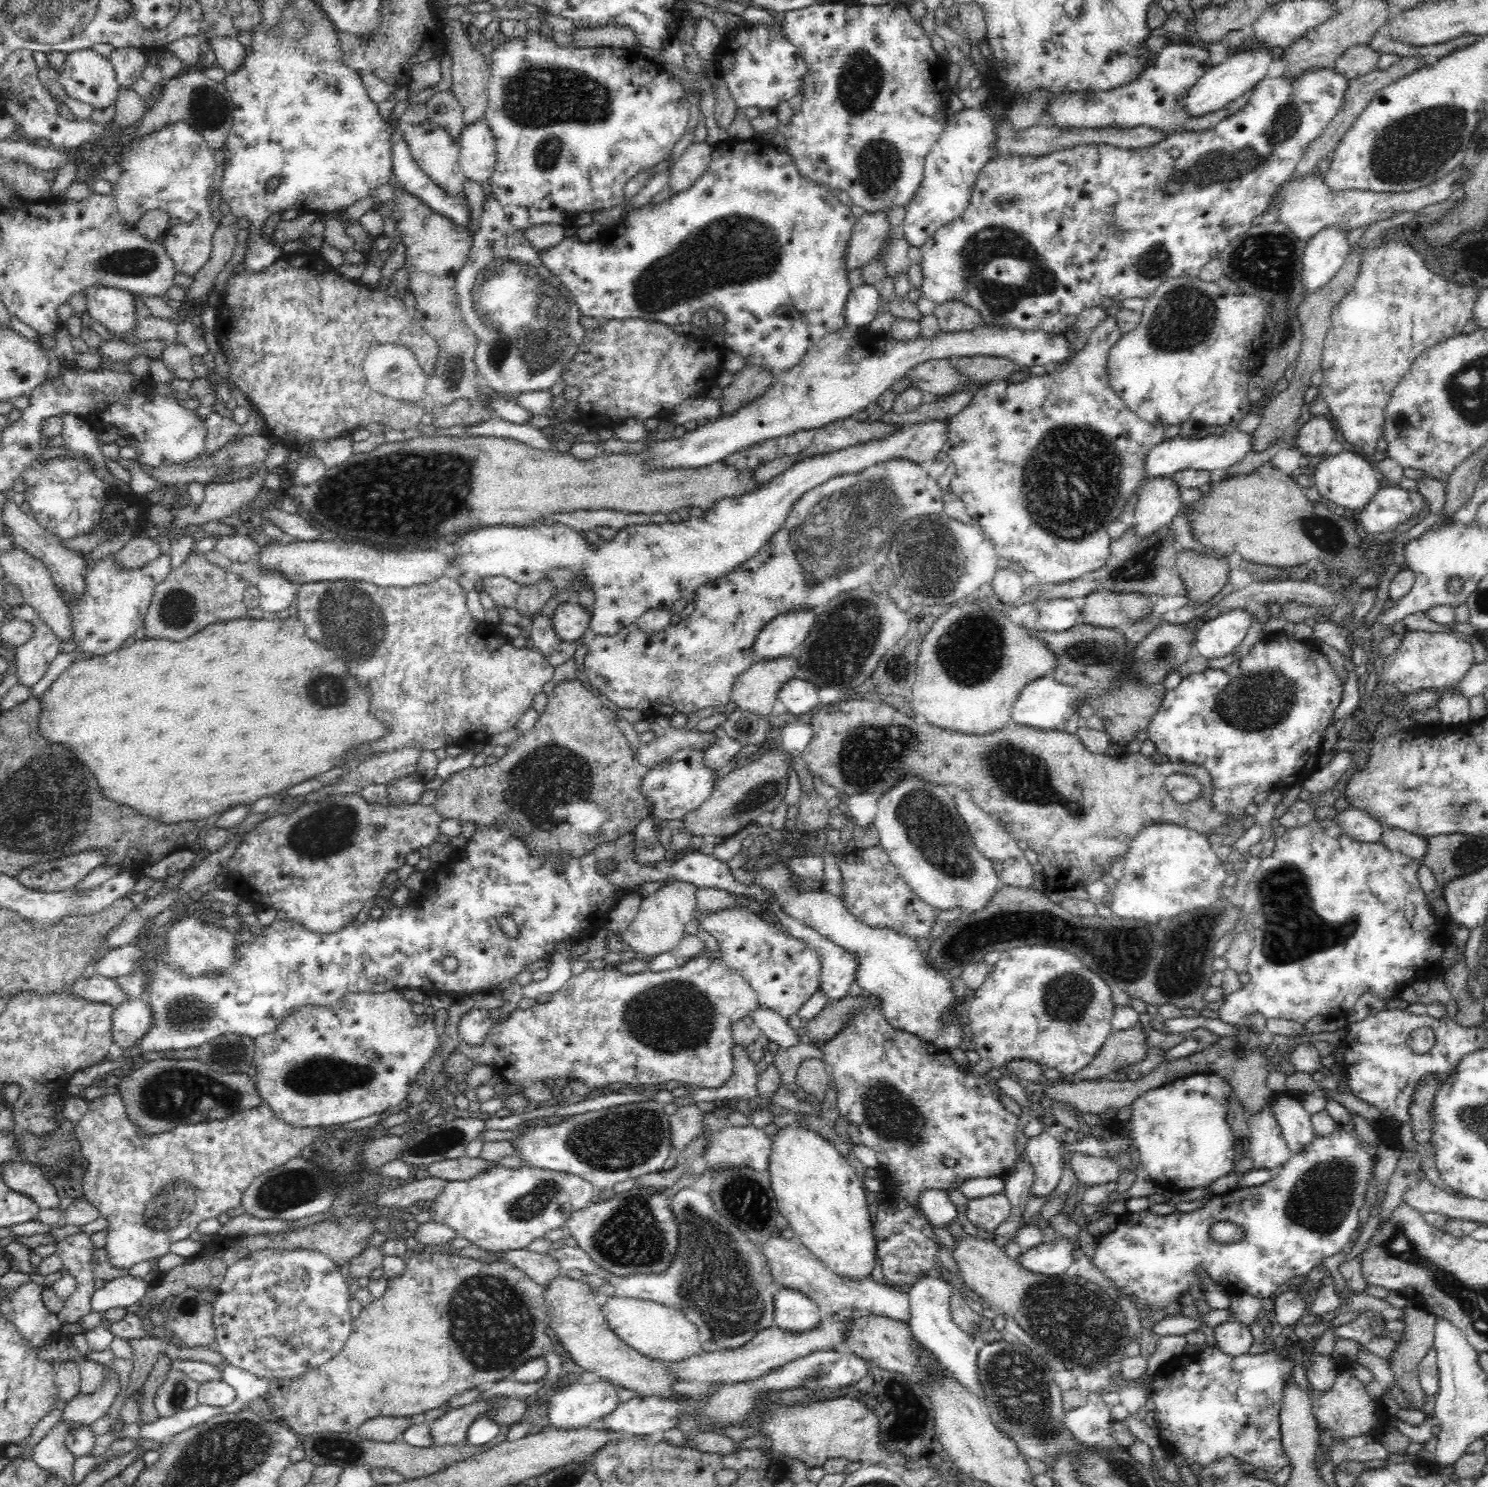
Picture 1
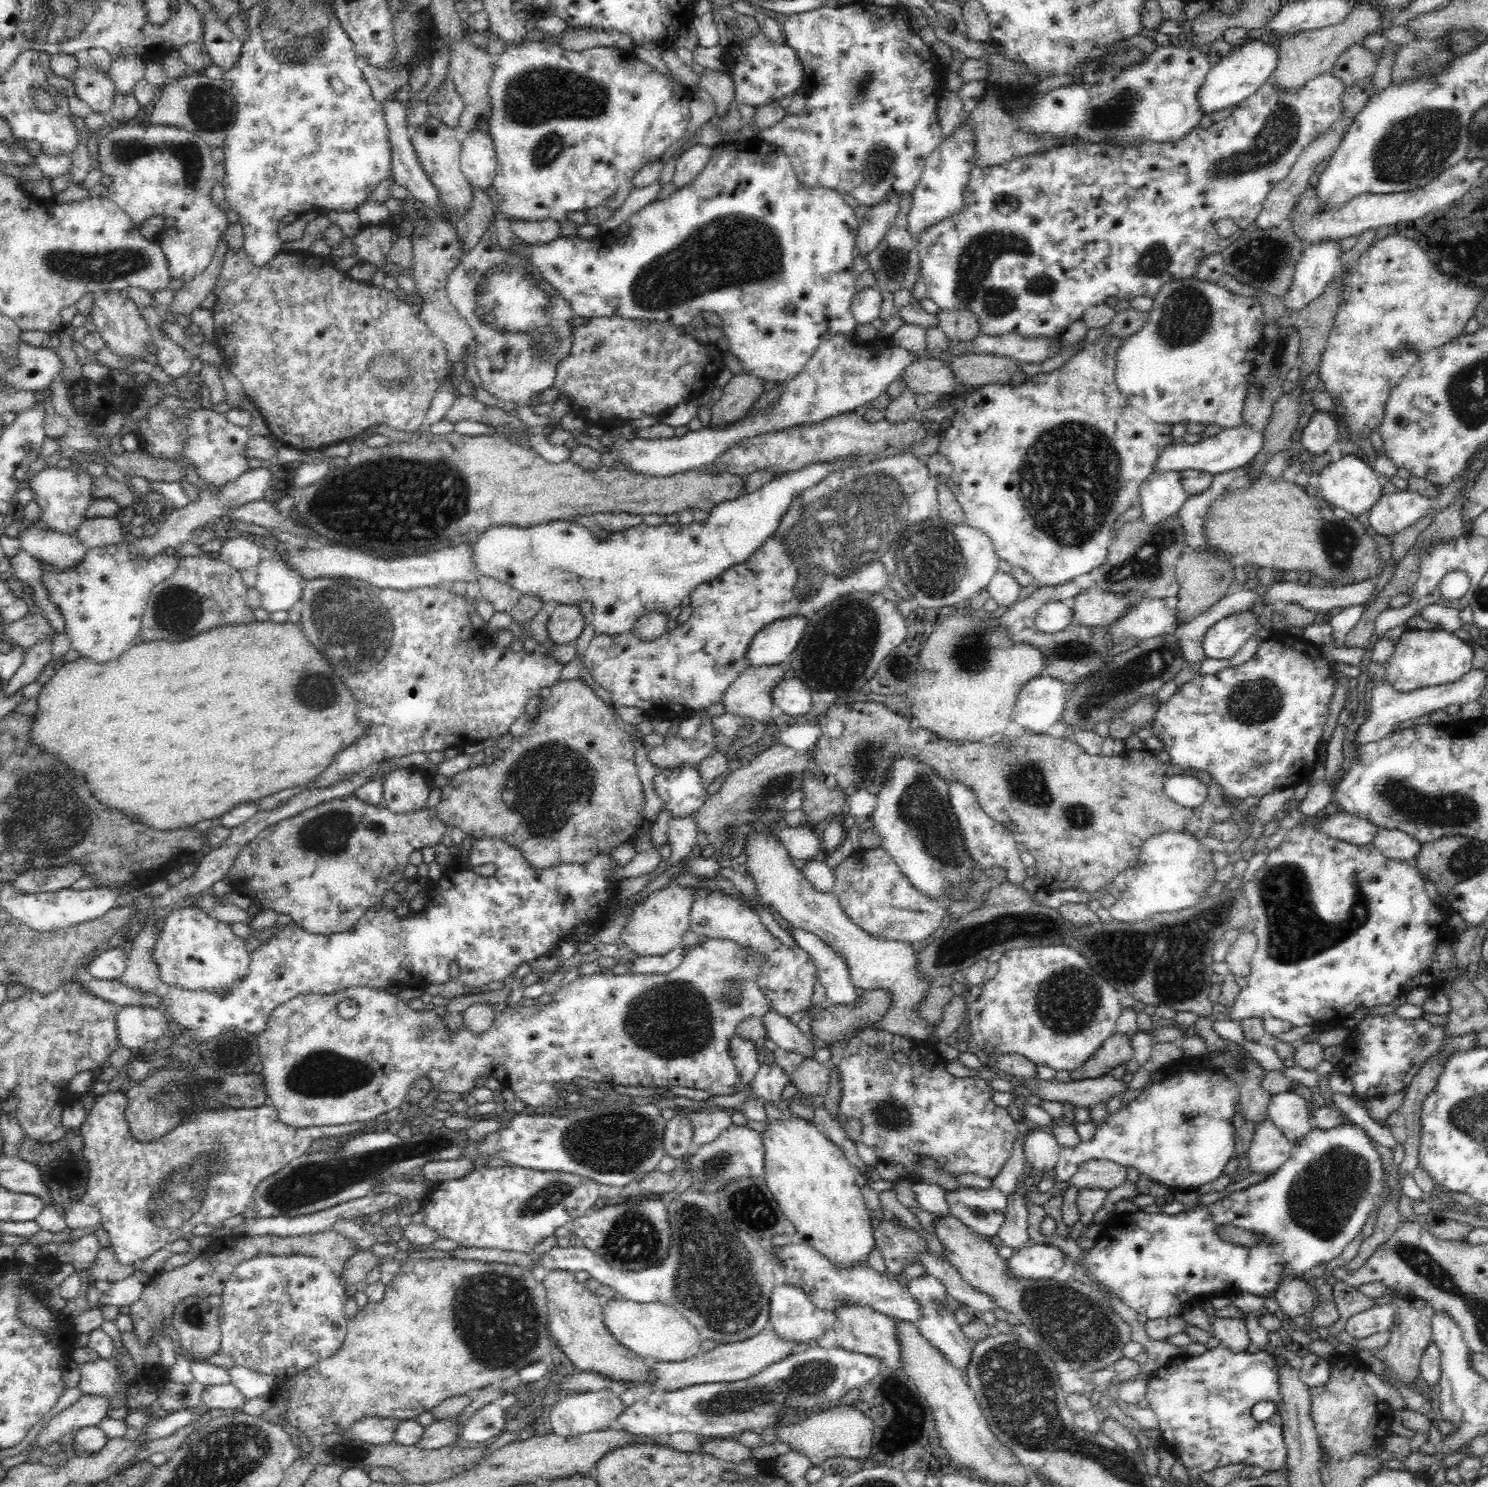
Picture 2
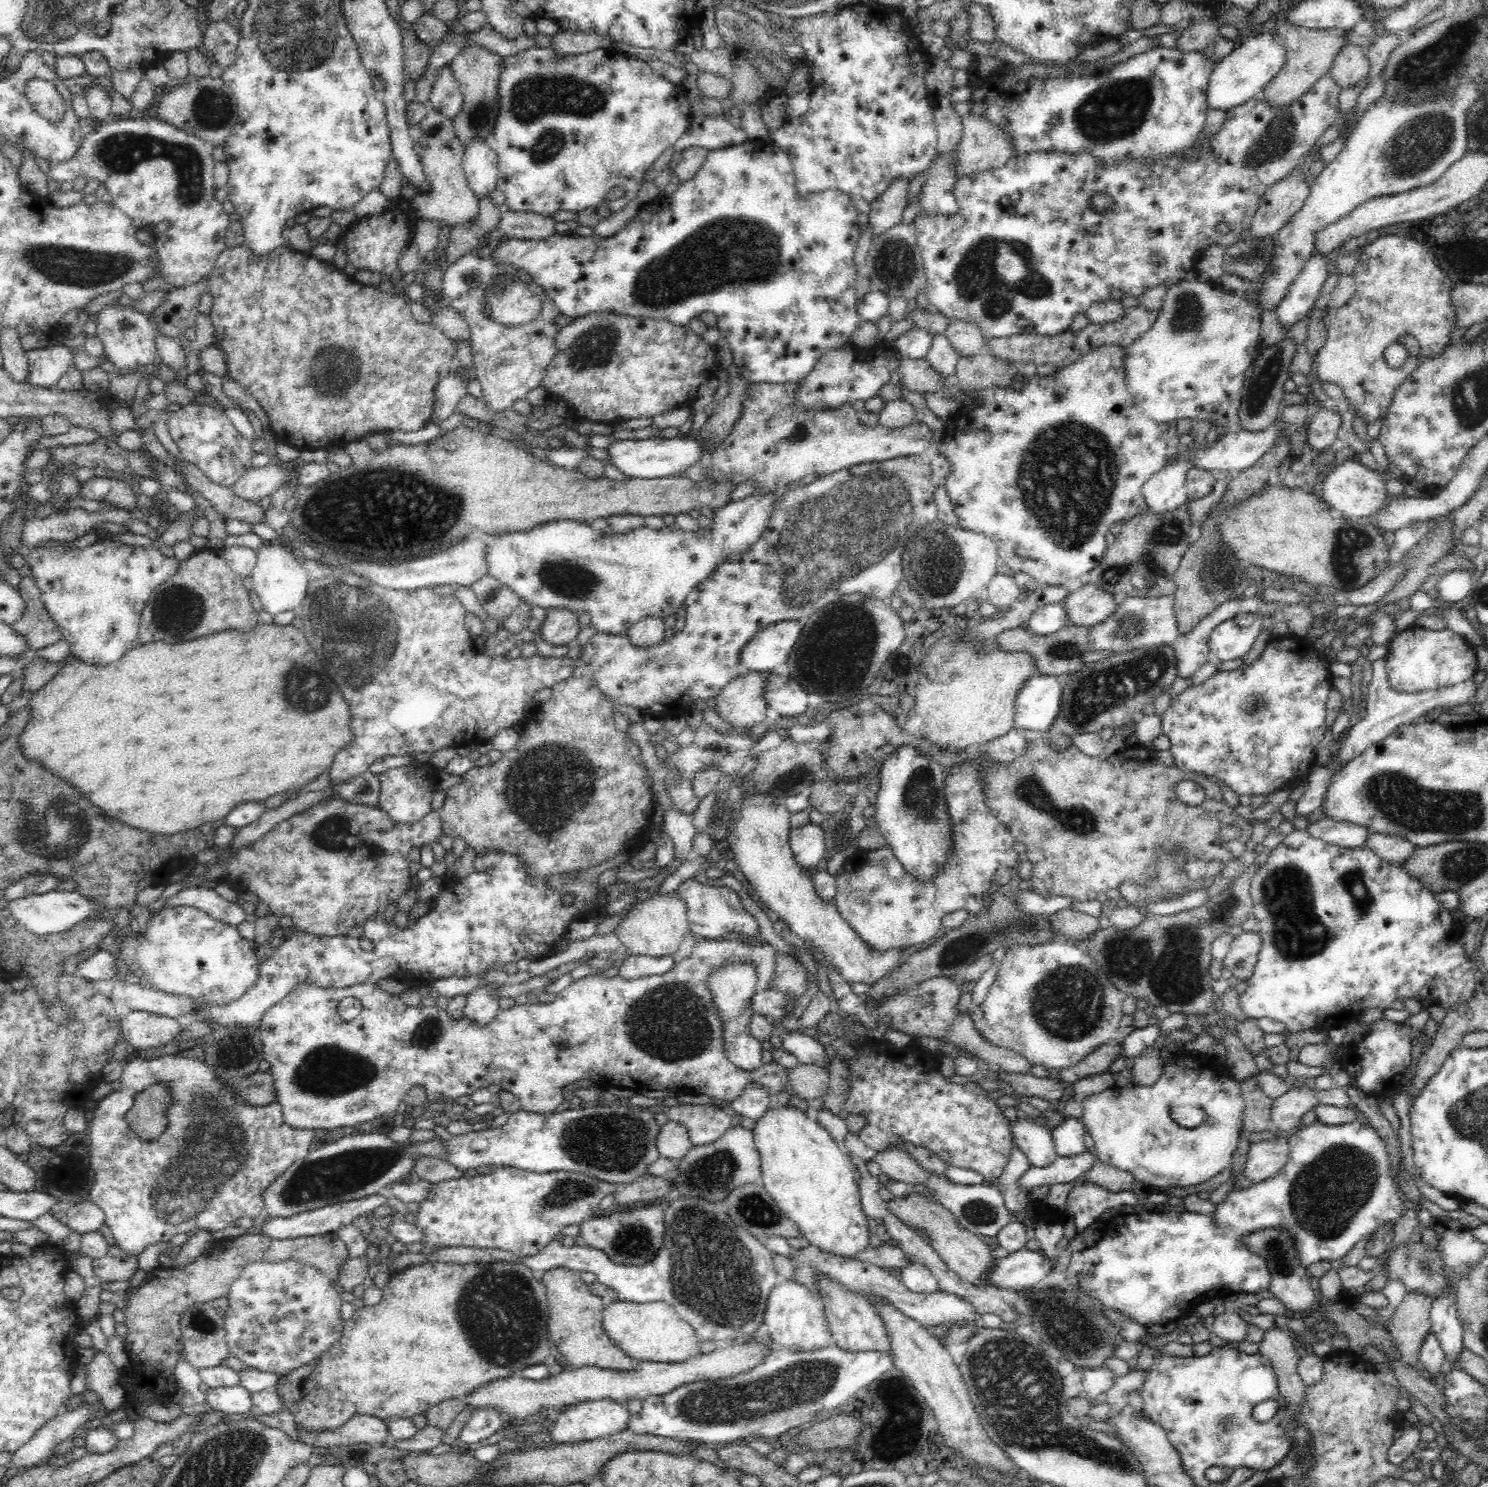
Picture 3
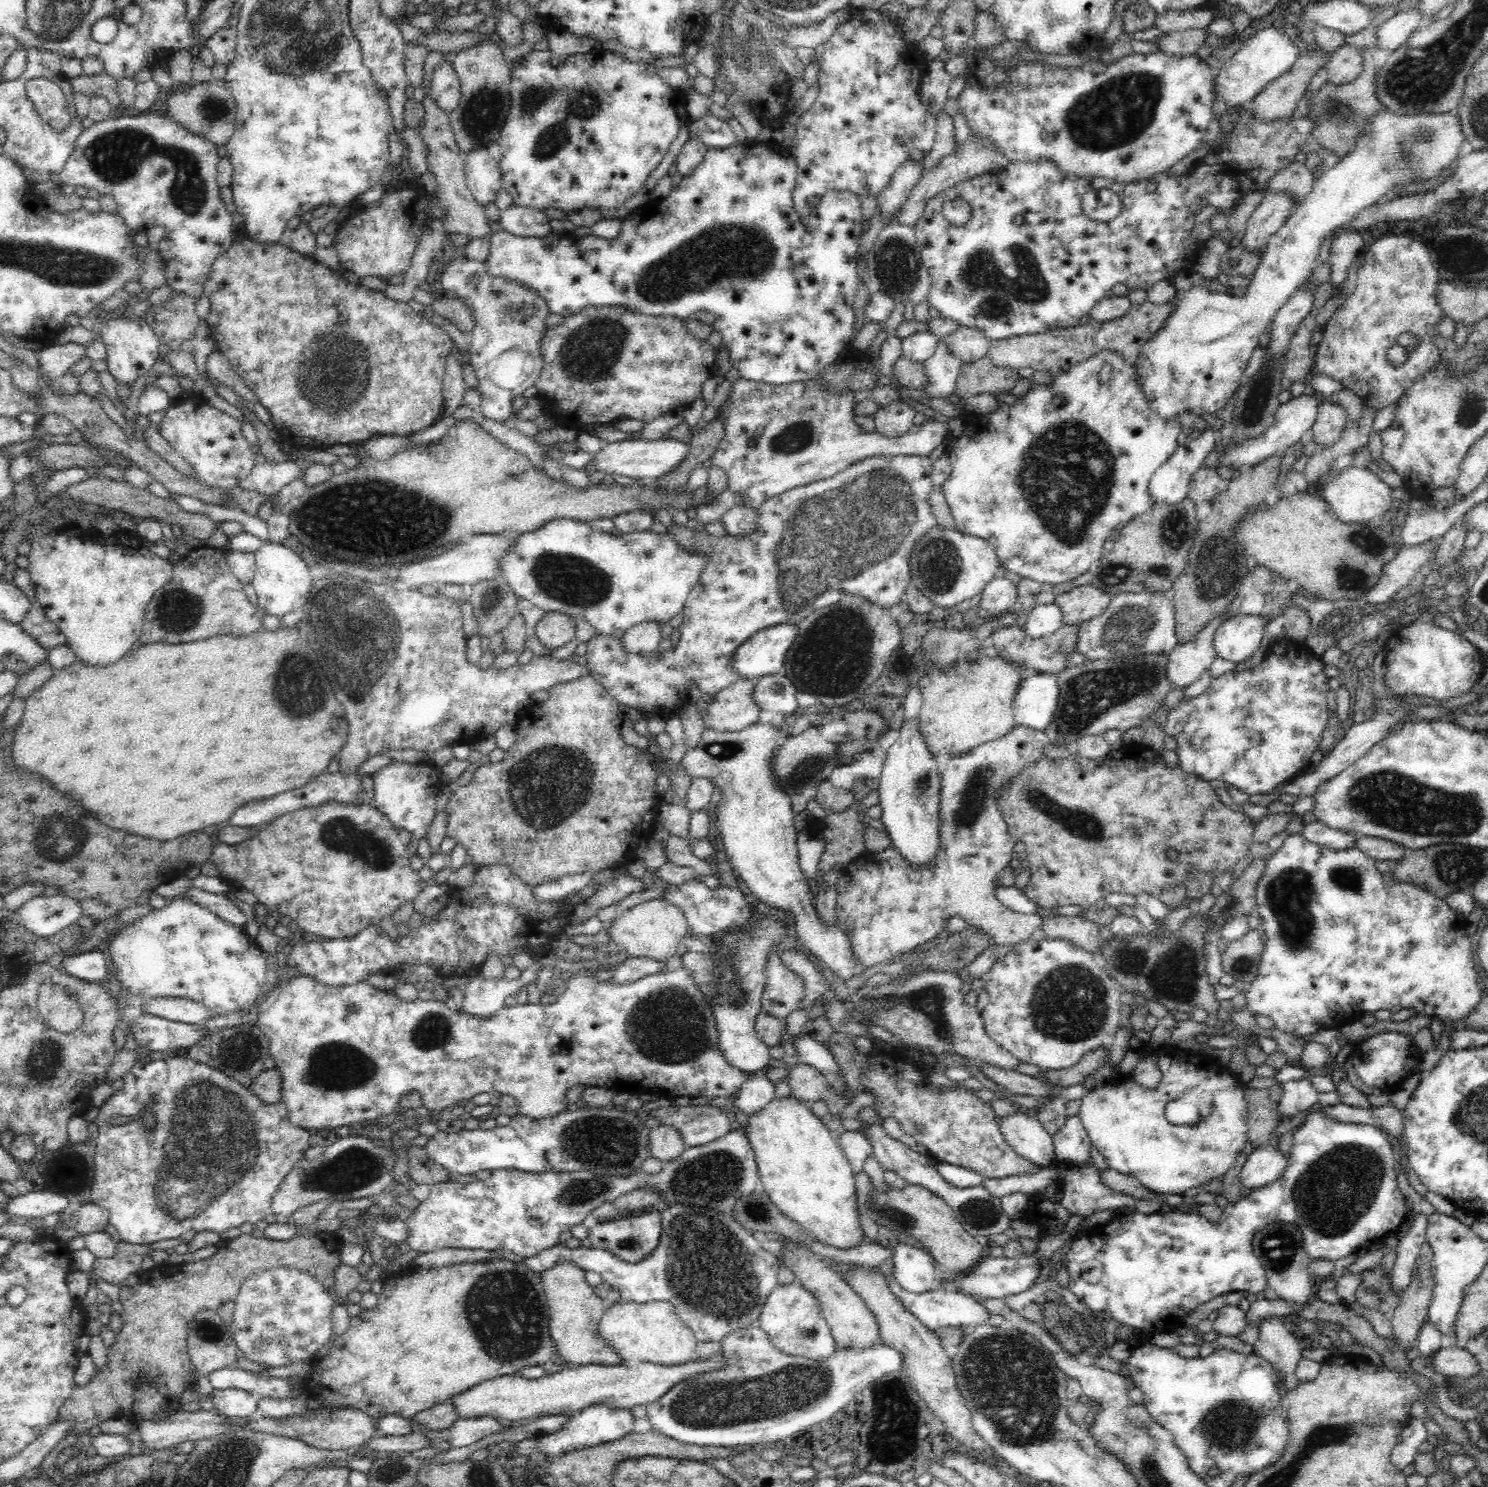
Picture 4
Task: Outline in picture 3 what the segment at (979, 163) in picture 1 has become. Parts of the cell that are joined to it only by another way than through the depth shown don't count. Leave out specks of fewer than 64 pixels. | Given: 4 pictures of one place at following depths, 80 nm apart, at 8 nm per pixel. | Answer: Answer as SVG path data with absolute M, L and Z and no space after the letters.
M950 155L936 157L928 172L928 180L921 188L919 214L956 215L960 211L952 193L952 188L957 182L950 171Z

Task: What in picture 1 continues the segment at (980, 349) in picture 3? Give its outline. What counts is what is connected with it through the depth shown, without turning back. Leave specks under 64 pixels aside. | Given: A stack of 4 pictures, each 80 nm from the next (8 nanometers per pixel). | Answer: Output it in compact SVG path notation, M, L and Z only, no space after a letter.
M962 302L938 304L934 310L940 329L947 334L974 332L983 326L978 311Z

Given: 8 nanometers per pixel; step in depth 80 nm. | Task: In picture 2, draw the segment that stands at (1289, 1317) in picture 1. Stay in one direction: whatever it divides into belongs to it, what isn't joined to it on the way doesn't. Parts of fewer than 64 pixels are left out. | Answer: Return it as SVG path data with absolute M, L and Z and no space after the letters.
M1285 1275L1274 1290L1282 1312L1298 1320L1303 1320L1304 1315L1314 1309L1314 1292L1301 1277Z

